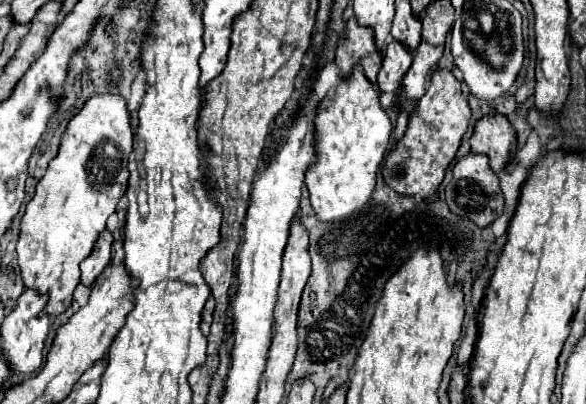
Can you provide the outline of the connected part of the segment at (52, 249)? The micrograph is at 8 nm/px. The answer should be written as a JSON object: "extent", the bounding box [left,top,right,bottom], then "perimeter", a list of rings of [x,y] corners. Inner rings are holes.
{"extent":[17,95,131,317],"perimeter":[[[95,95],[69,121],[57,157],[51,161],[45,177],[37,183],[35,195],[27,203],[21,221],[17,261],[25,289],[49,295],[43,315],[59,317],[67,311],[73,301],[73,291],[79,285],[79,263],[83,259],[81,283],[85,287],[91,287],[111,261],[113,235],[103,229],[127,191],[127,155],[131,153],[131,143],[131,121],[123,97]]]}

